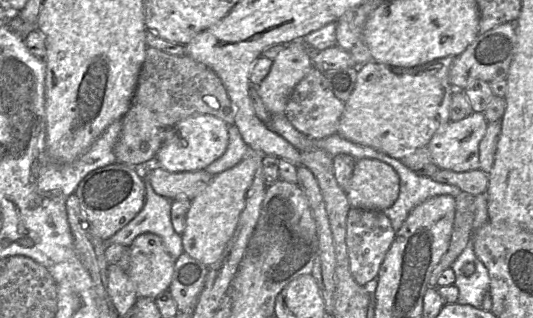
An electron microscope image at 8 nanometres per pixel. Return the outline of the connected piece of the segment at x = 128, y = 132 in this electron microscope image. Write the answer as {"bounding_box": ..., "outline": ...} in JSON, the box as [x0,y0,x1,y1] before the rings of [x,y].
{"bounding_box":[113,46,234,167],"outline":[[[147,46],[131,106],[120,120],[121,130],[113,148],[116,163],[131,167],[154,164],[163,143],[173,135],[174,127],[181,120],[193,115],[211,115],[224,121],[228,126],[234,124],[234,106],[221,79],[208,66],[187,55],[169,55]]]}

